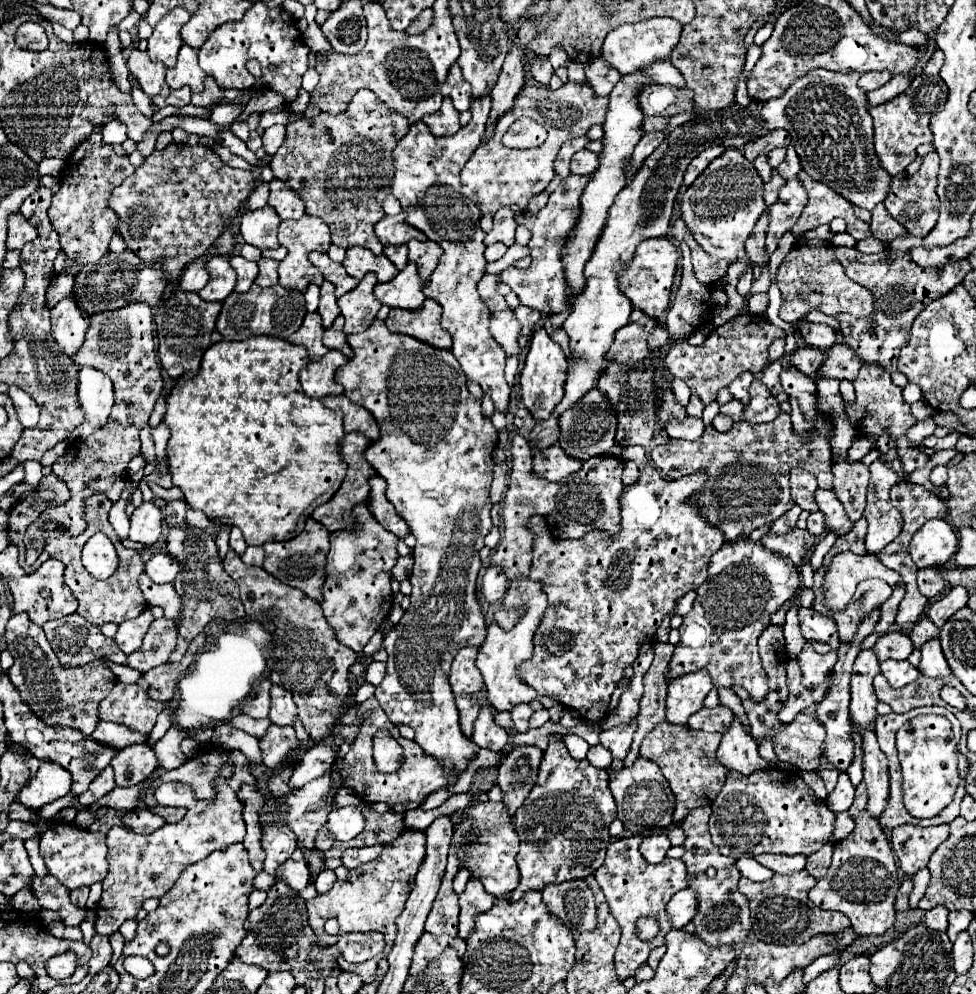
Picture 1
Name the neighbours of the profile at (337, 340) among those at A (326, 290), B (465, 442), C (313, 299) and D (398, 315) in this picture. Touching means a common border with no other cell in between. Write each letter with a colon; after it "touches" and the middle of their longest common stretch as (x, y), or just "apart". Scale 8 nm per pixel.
A: touches (333, 322)
B: touches (350, 346)
C: apart
D: apart

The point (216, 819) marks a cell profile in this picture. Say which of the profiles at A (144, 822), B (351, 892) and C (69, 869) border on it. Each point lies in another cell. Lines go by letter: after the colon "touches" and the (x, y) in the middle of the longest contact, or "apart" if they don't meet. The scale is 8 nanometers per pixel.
A: touches (142, 833)
B: apart
C: touches (107, 859)

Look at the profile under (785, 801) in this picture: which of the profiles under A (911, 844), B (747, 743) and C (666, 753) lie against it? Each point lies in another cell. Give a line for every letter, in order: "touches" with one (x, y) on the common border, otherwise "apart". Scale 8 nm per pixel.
A: apart
B: touches (764, 767)
C: touches (721, 788)

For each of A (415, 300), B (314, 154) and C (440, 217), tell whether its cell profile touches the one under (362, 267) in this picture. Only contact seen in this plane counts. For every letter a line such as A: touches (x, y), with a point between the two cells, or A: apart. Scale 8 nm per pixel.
A: touches (389, 280)
B: touches (364, 247)
C: apart

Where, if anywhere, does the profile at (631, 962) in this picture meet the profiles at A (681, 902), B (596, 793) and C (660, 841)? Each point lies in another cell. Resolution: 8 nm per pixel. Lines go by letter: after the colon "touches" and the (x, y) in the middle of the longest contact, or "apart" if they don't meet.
A: touches (667, 904)
B: touches (603, 858)
C: touches (645, 858)

